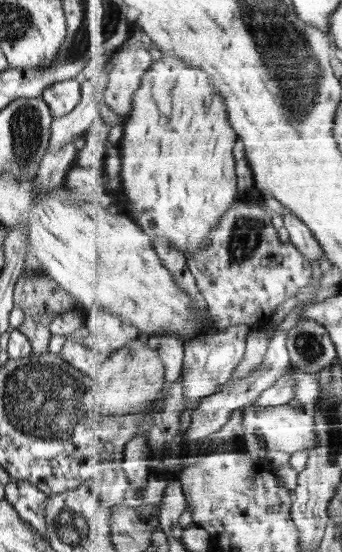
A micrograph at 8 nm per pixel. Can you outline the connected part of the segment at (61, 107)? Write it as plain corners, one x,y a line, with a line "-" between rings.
75,79
56,81
42,89
40,97
49,108
52,118
69,113
80,98
80,85

